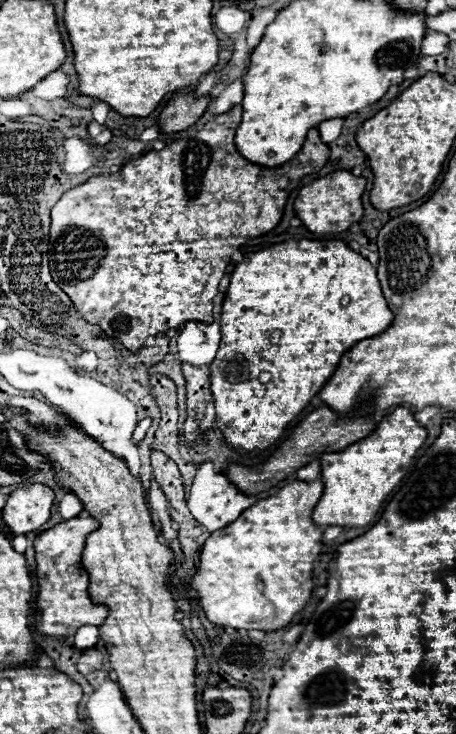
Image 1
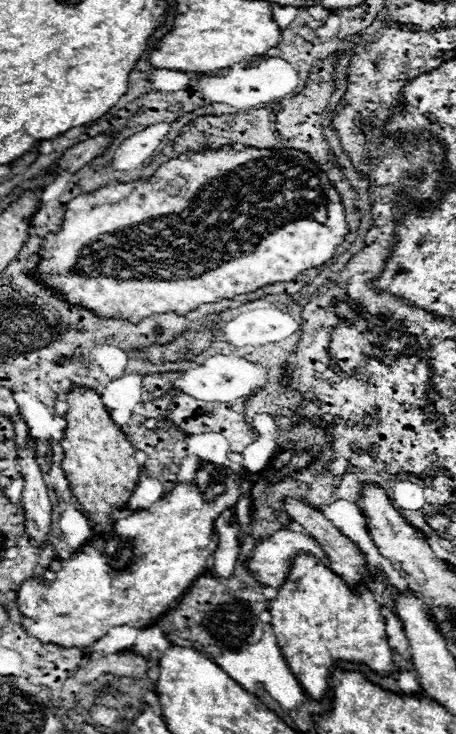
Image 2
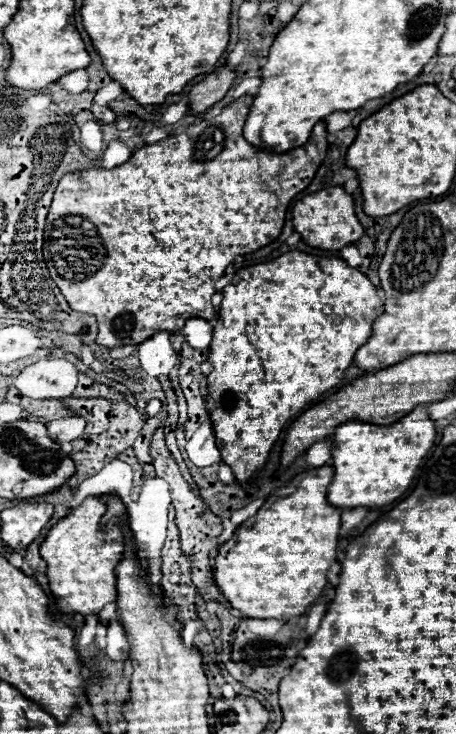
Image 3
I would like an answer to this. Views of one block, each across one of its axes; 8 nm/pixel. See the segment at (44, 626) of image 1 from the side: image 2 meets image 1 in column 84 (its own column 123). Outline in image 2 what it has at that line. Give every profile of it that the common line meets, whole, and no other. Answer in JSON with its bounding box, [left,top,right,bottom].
[18,446,320,646]

